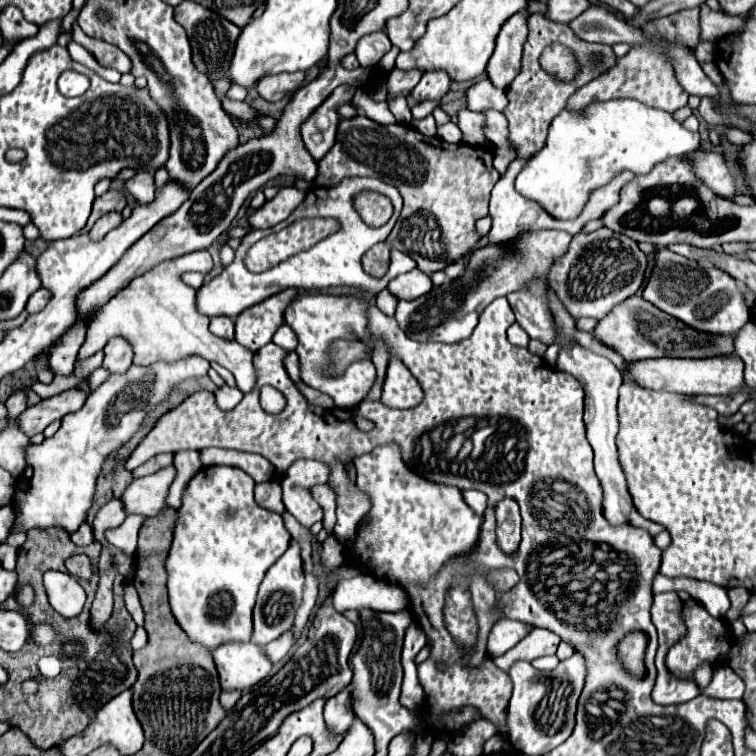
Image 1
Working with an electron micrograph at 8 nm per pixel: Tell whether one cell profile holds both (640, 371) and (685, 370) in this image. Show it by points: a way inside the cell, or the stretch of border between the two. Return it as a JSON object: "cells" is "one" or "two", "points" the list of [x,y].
{"cells":"one","points":[[658,367]]}

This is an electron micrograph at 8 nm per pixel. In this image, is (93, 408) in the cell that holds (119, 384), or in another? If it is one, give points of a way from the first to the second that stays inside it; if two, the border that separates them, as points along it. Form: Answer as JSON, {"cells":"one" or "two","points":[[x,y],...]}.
{"cells":"one","points":[[106,395]]}

